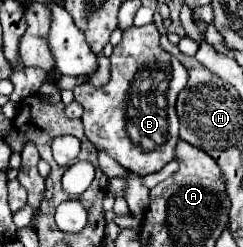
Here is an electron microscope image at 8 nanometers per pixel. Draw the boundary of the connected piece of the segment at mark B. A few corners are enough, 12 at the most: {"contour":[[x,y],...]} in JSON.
{"contour":[[131,26],[103,88],[79,84],[85,136],[137,176],[179,142],[185,66]]}

